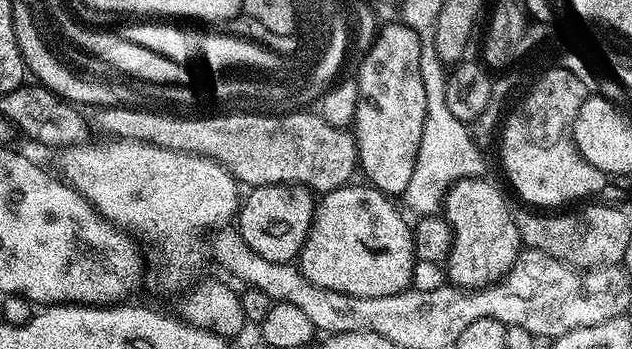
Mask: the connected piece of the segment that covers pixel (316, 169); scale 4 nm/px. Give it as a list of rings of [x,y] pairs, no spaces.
[[[286,117],[284,120],[243,121],[244,141],[234,148],[234,165],[243,178],[256,177],[259,184],[299,184],[315,194],[325,194],[351,183],[358,164],[358,146],[348,138],[348,130],[338,128],[332,132],[325,124],[316,124],[311,118]]]

